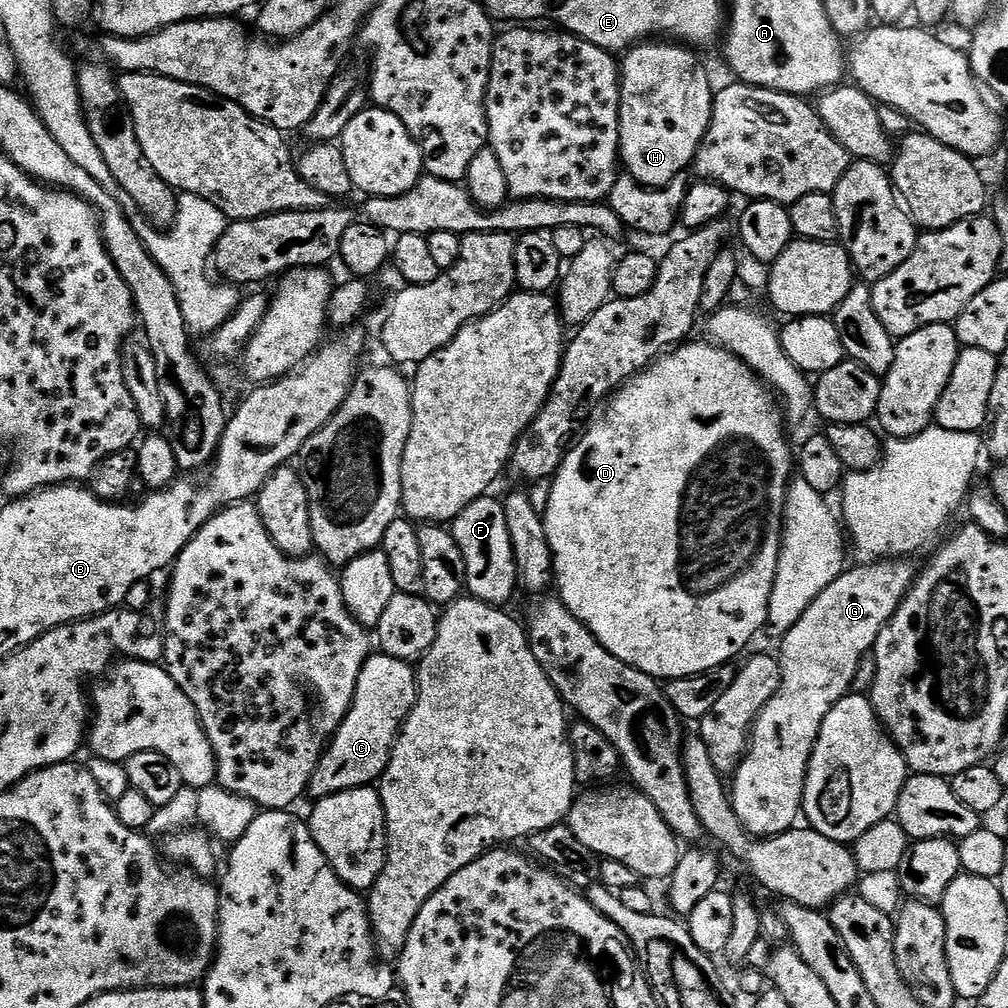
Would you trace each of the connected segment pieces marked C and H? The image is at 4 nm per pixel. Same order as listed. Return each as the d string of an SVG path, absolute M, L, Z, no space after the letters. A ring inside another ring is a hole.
M383 654L369 655L368 661L362 666L362 674L358 674L358 686L354 690L350 710L344 715L344 721L338 725L330 743L325 747L320 763L316 765L316 775L308 783L307 795L317 801L330 794L375 785L390 762L392 747L396 745L396 738L400 735L400 729L403 728L415 701L416 668L407 660L390 658Z
M636 46L631 49L623 57L624 65L621 63L618 68L620 76L620 155L618 157L619 163L637 180L637 185L643 186L648 190L659 190L672 183L681 175L680 171L684 167L691 165L696 159L696 151L700 149L700 144L704 140L704 135L708 129L708 123L712 117L712 102L714 99L714 92L708 89L708 84L695 72L695 60L687 56L684 52L679 52L679 47L668 46L672 48L644 48L648 46Z

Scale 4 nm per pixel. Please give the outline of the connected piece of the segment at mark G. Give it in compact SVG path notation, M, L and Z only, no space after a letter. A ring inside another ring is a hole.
M893 558L885 562L866 562L860 568L849 567L840 573L840 577L834 582L830 582L830 586L826 586L826 590L822 590L822 594L818 594L818 598L814 598L812 605L806 610L806 614L802 614L802 618L798 618L798 622L794 622L792 629L782 637L779 641L780 652L778 651L778 659L780 662L780 685L774 694L774 698L770 698L770 702L766 702L766 706L758 714L758 718L752 724L752 730L748 738L747 749L736 766L736 771L731 777L730 782L730 799L732 808L736 811L736 817L739 818L744 829L756 838L767 838L769 836L777 836L783 832L787 832L789 828L797 823L798 817L802 812L804 802L804 780L808 776L808 763L812 757L812 751L816 745L818 734L822 730L822 722L826 718L826 714L830 714L830 710L844 696L849 695L852 683L856 680L856 675L860 672L860 663L864 660L864 655L871 653L876 646L876 640L880 636L880 632L890 622L890 618L898 610L898 606L904 600L904 596L908 593L914 579L914 568L908 565L909 561L904 558Z

